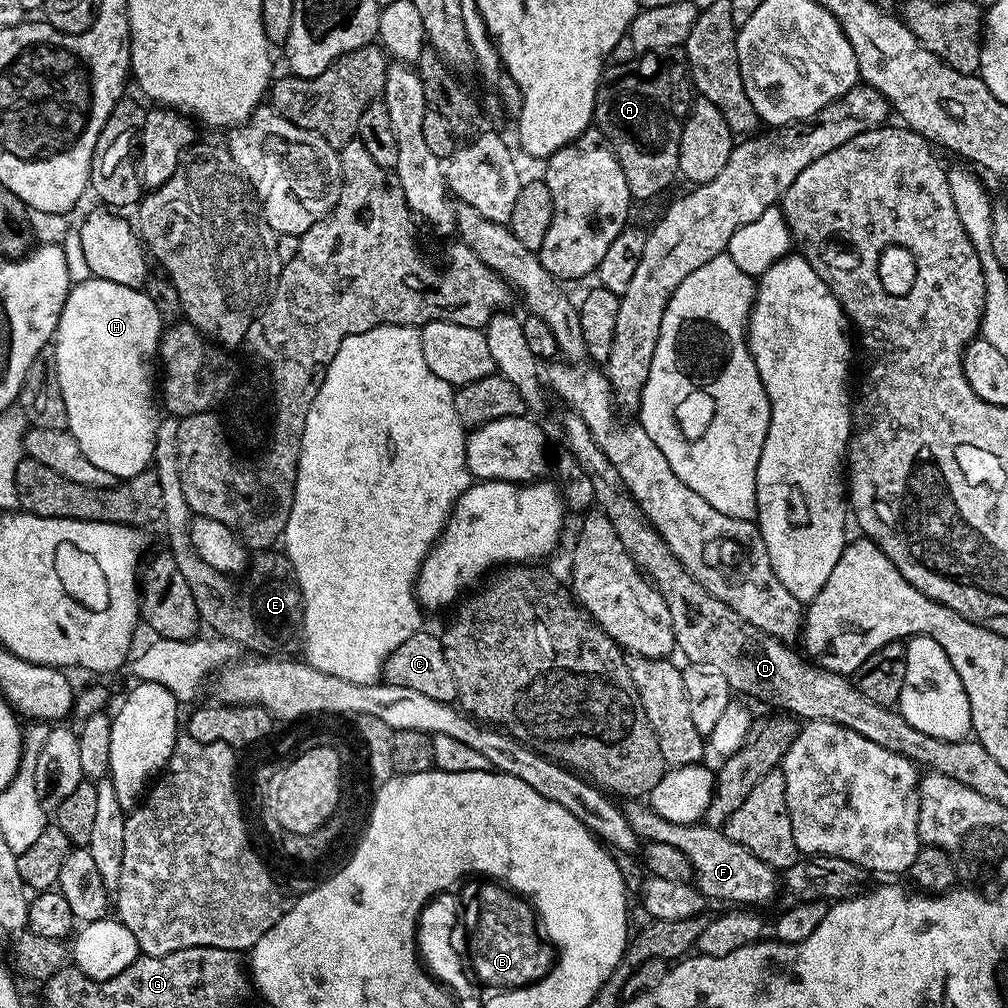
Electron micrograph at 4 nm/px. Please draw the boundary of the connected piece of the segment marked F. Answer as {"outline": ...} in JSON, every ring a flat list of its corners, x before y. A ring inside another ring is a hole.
{"outline":[[628,802,622,809,629,825,640,838,648,842,666,842,690,858,694,883,709,901,729,900,732,906,756,906,752,904,764,904,767,900,777,899,777,869,762,862,762,858,754,858,746,846,738,846,738,842,734,842,720,828,712,828,703,822,670,822,644,802]]}

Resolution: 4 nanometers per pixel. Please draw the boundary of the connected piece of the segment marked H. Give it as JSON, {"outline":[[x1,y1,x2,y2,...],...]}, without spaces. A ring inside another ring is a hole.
{"outline":[[89,278,80,284,72,284,62,306,54,347,58,382,66,402,67,431,78,442,82,454,86,454,98,470,106,470,106,474,117,481,147,472,153,463,158,423,158,384,152,381,152,363,155,365,158,360,161,331,158,309,154,307,154,302,150,302,147,291,118,286,118,282]]}

